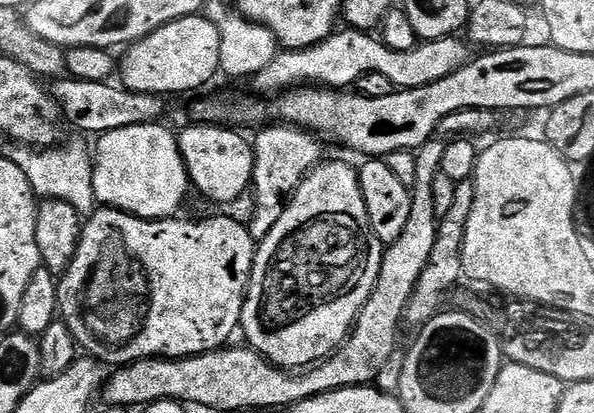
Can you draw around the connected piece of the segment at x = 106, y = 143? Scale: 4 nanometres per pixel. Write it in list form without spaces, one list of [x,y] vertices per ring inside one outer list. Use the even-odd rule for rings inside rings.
[[[165,123],[141,124],[128,126],[124,130],[112,130],[101,133],[97,137],[98,149],[92,152],[94,165],[95,198],[99,205],[108,208],[118,208],[130,216],[138,216],[142,220],[164,220],[179,215],[186,195],[191,195],[192,185],[190,175],[182,161],[178,149],[178,137],[165,128]]]

